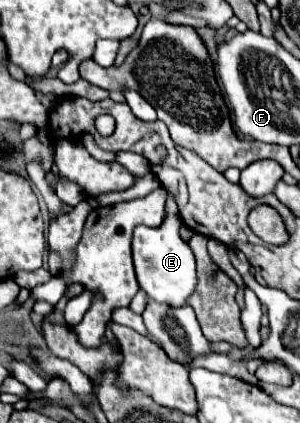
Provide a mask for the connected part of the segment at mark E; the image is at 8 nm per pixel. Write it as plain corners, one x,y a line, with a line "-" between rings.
168,196
168,216
160,228
136,226
132,234
132,256
140,288
156,302
166,302
172,306
184,306
186,298
196,288
196,260
186,242
180,240
178,228
182,220
176,210
176,202

